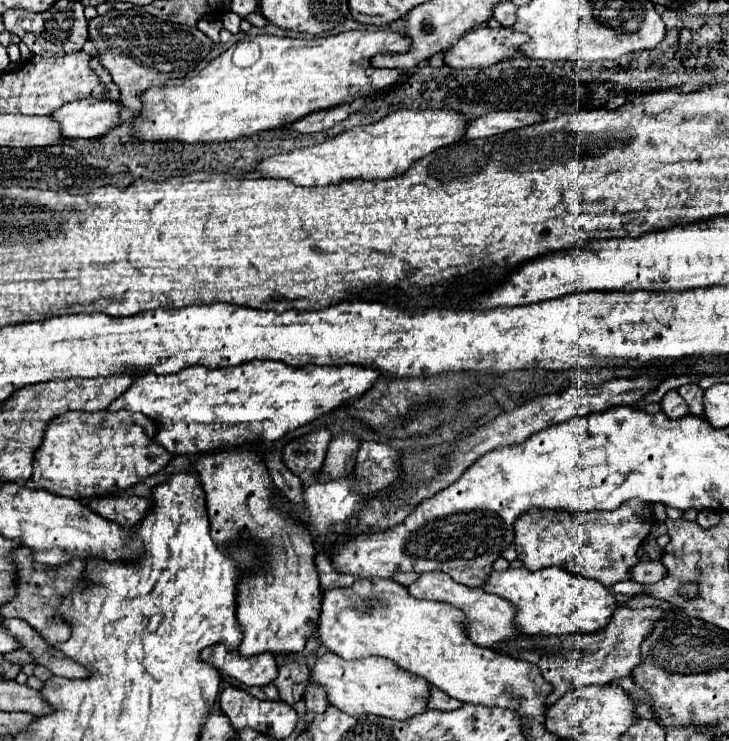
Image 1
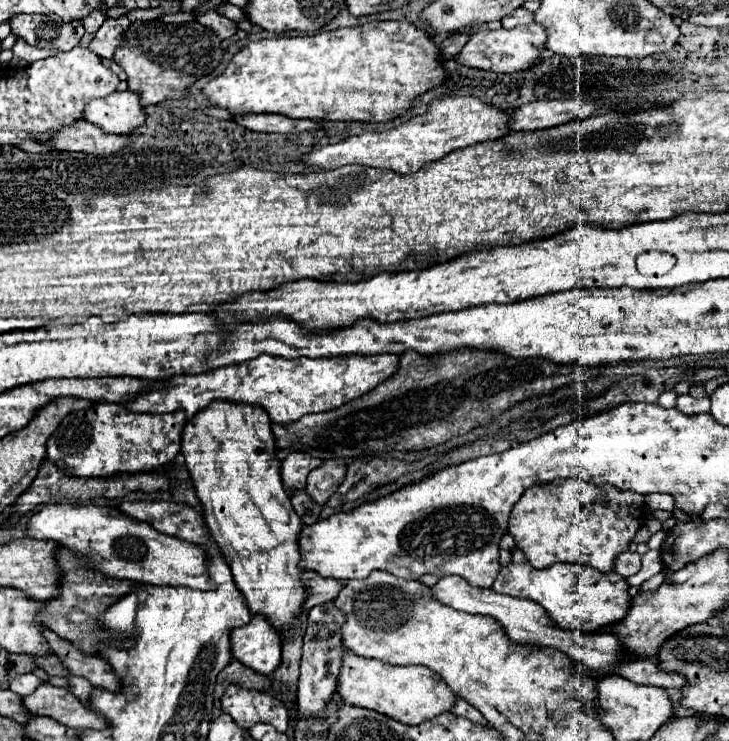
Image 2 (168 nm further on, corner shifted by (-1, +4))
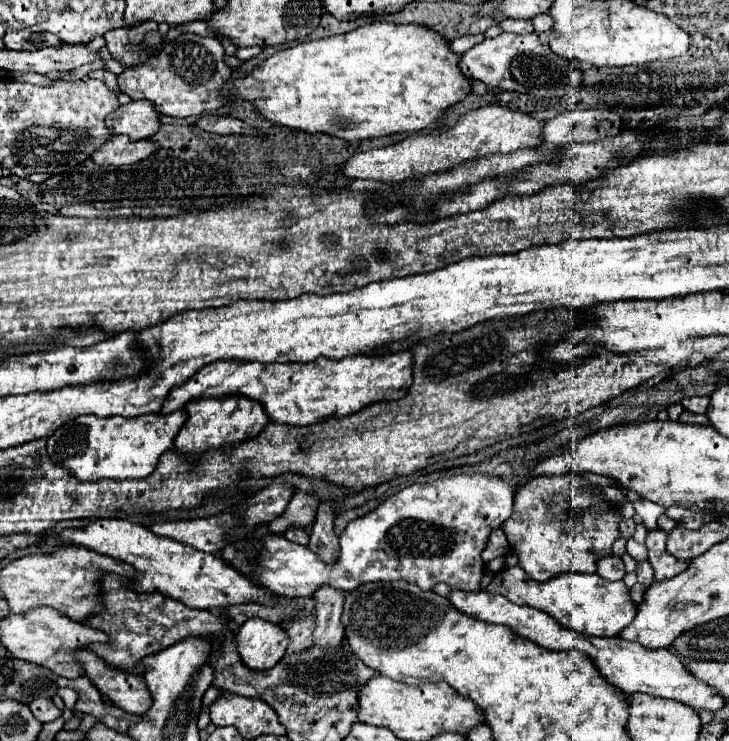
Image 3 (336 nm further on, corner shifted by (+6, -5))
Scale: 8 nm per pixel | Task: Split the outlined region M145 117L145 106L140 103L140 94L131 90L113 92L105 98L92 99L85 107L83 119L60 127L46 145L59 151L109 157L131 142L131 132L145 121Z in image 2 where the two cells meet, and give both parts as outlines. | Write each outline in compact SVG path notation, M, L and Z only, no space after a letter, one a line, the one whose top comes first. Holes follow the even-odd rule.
M127 90L92 99L85 107L83 119L107 134L131 135L145 121L145 117L140 94Z
M85 119L69 123L53 133L46 145L48 148L67 152L109 157L131 142L130 135L107 134Z

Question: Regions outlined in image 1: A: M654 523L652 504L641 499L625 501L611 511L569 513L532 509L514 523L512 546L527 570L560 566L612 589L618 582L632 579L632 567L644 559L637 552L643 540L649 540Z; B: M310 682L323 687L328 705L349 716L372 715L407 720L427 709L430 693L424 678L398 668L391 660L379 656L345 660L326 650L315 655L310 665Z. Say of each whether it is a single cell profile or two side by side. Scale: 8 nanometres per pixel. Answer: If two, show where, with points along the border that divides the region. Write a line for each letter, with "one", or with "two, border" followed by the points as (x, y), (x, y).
A: one
B: one

